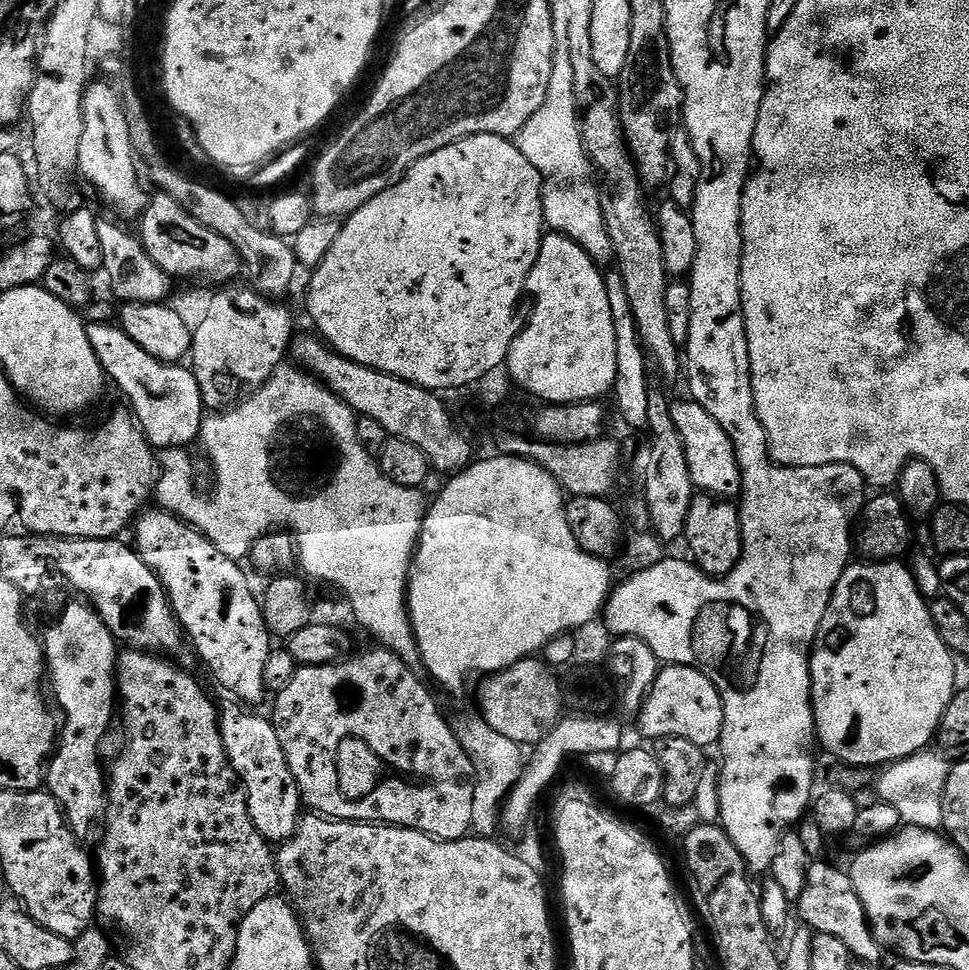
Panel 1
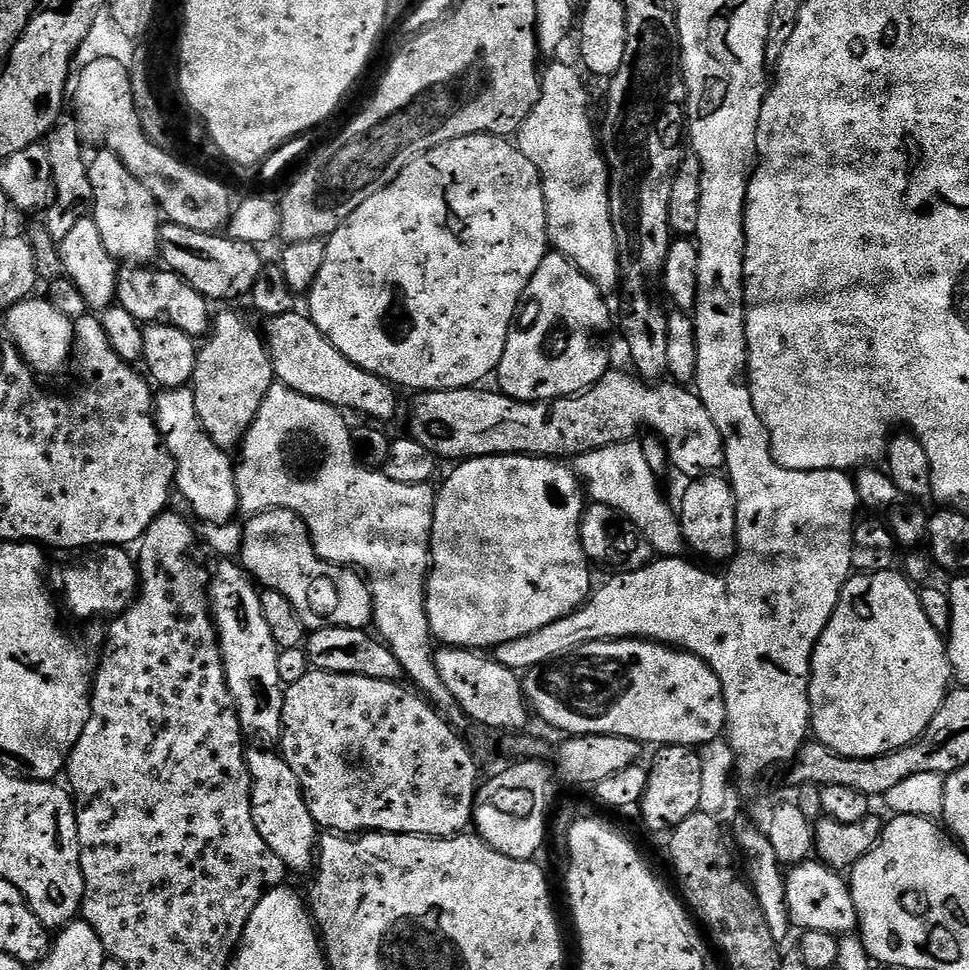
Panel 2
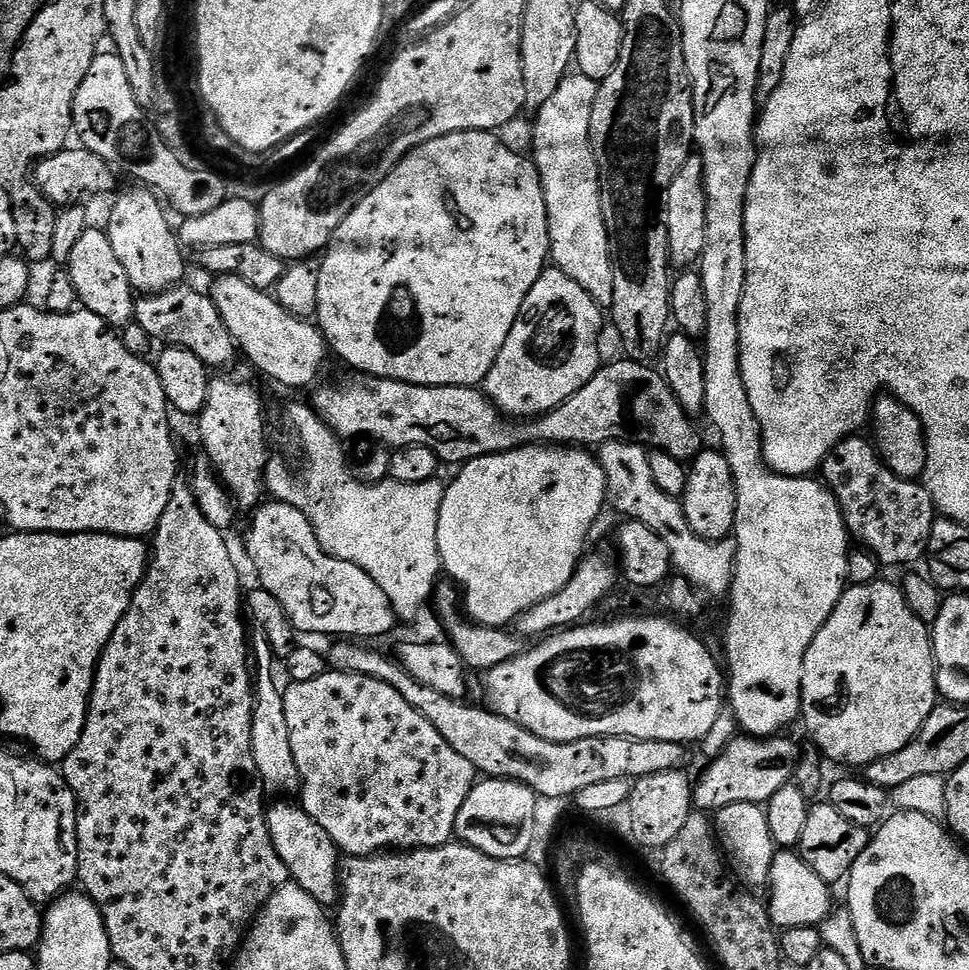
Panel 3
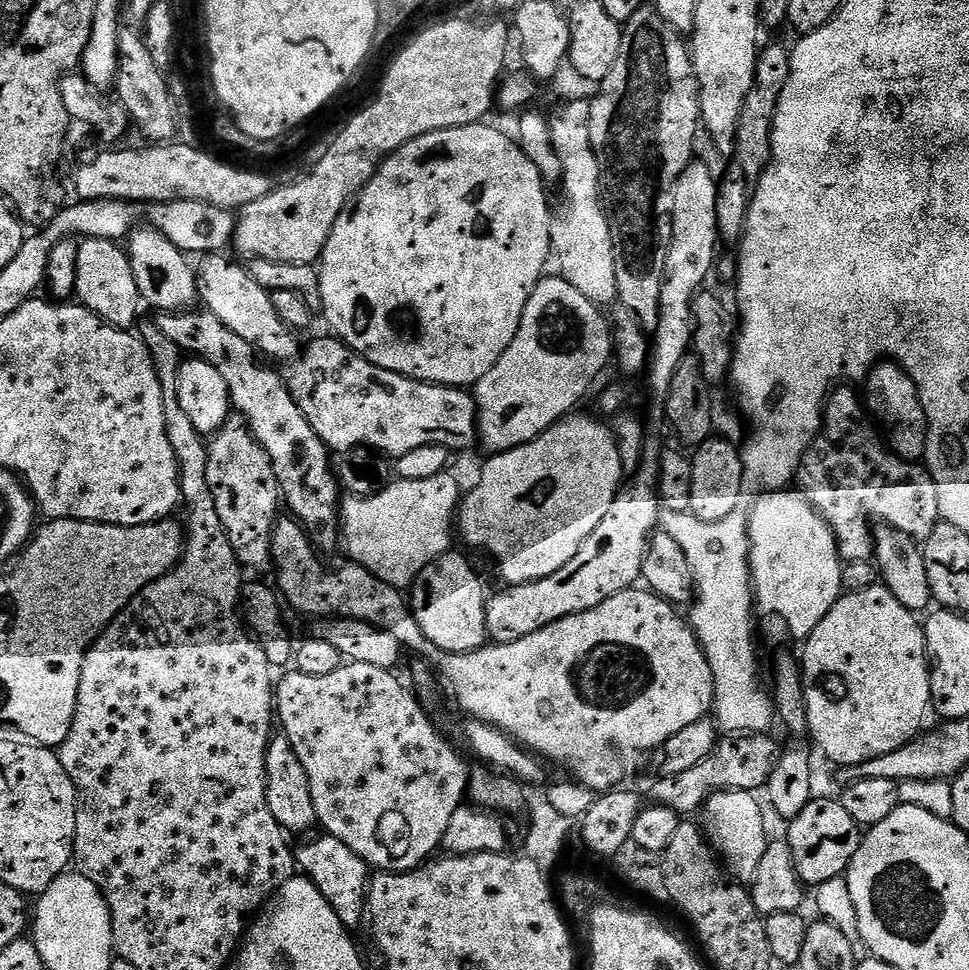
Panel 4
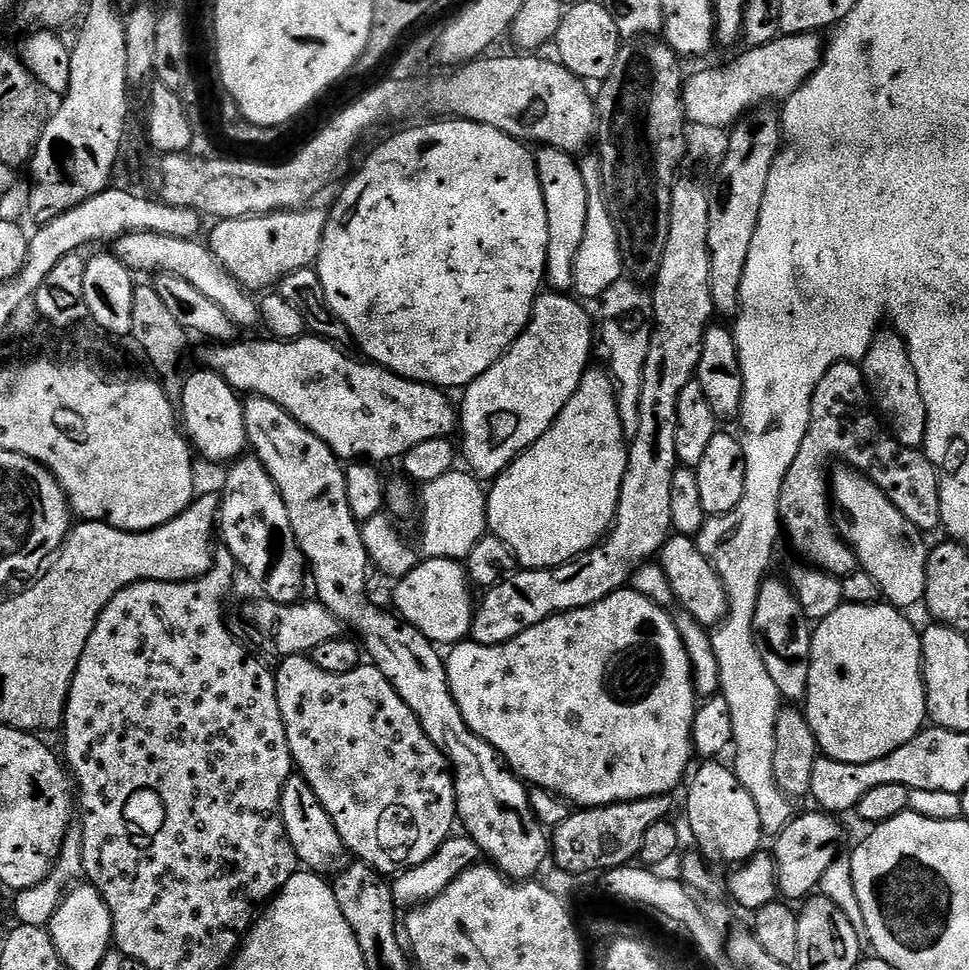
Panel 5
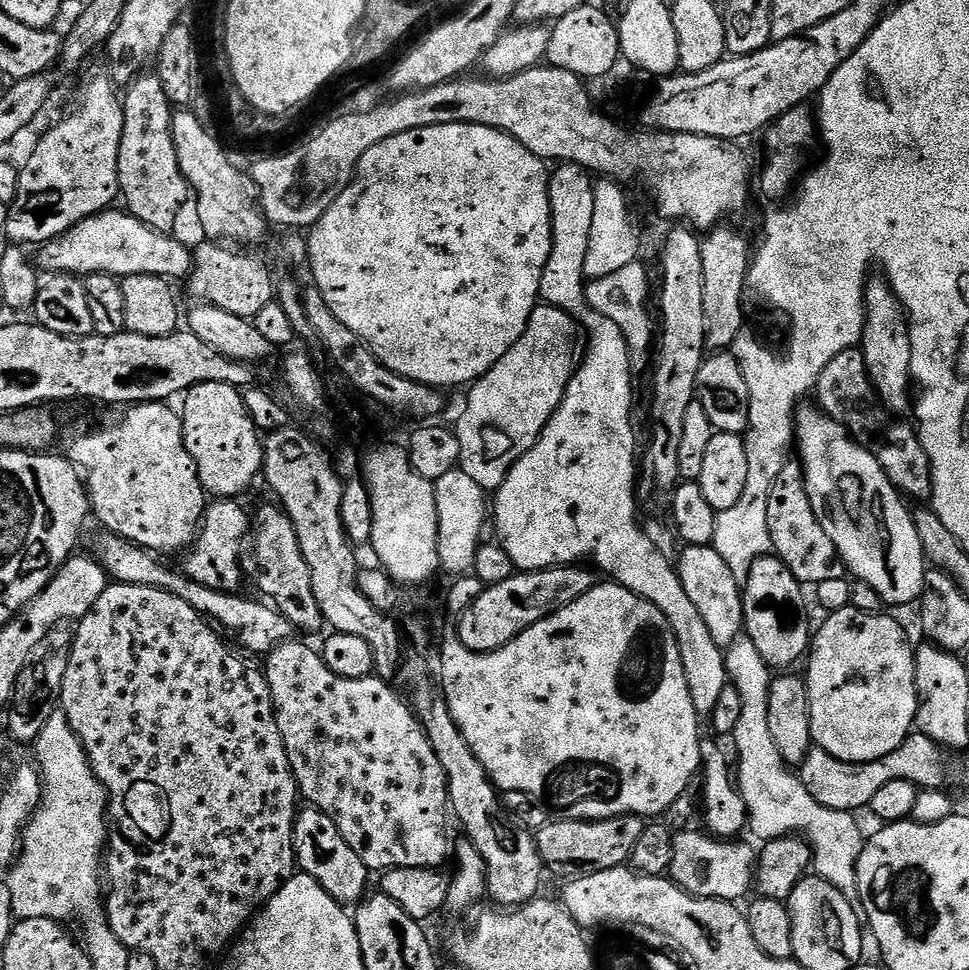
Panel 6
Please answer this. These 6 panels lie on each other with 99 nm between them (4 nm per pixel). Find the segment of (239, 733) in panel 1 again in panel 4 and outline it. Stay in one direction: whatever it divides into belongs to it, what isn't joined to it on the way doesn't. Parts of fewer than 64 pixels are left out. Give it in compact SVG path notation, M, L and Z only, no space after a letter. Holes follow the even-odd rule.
M327 834L321 837L321 840L312 840L309 844L295 849L297 869L312 880L314 886L318 886L318 890L322 890L322 898L330 902L341 924L349 930L355 930L366 920L370 865L362 858L358 858L358 854L354 854L354 850L346 846L346 842Z

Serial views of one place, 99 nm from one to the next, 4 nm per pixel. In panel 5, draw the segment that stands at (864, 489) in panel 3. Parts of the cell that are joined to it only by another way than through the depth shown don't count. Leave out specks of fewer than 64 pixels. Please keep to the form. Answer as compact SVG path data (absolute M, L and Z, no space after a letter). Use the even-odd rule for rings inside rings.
M843 360L830 370L818 382L812 399L810 410L810 426L806 430L806 438L802 438L802 446L798 446L798 454L790 470L786 470L786 478L782 478L782 490L778 494L778 510L780 511L780 526L783 535L788 536L792 548L801 556L805 565L811 566L829 576L843 578L858 571L858 561L854 550L836 529L836 521L830 503L830 469L832 460L843 461L855 471L867 474L869 477L878 478L880 488L898 506L898 510L921 533L929 534L935 528L941 527L942 498L940 497L940 473L928 461L923 451L914 448L904 448L892 438L891 432L882 423L881 417L874 411L870 399L868 385L864 382L864 373L859 363Z

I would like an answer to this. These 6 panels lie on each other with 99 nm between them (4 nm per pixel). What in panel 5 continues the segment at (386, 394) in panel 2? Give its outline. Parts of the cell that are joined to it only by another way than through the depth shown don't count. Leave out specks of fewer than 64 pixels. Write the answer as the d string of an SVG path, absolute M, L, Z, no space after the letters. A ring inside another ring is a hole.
M131 232L115 241L114 255L136 274L139 272L152 272L151 274L169 272L178 278L186 278L186 282L190 282L190 286L194 286L198 294L206 294L210 302L222 306L222 310L226 310L226 314L232 319L237 329L257 327L260 324L260 305L257 297L249 289L243 288L216 261L216 256L207 243L200 243L199 239L186 240L170 238L166 234Z

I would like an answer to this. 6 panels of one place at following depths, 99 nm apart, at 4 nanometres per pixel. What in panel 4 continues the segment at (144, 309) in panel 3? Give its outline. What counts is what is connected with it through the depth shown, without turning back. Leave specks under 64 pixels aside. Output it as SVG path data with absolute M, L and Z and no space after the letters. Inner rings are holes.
M181 310L179 312L165 312L155 317L154 323L160 327L162 334L166 334L166 338L170 338L170 342L174 342L174 346L178 346L180 348L181 353L191 354L193 357L210 362L210 366L214 366L218 370L218 374L222 374L222 378L226 378L228 392L232 395L233 409L239 413L244 423L247 424L249 429L251 429L256 441L262 446L262 450L266 450L266 454L274 466L274 474L280 483L280 494L286 501L287 511L303 525L305 531L308 533L309 539L321 553L325 554L325 552L334 551L336 544L338 548L338 545L342 540L342 485L334 471L334 460L330 455L329 448L320 441L318 434L314 434L314 430L310 426L310 422L306 422L306 414L302 414L302 410L298 410L298 402L294 402L294 398L290 394L285 377L281 375L281 373L279 376L278 373L271 372L270 369L263 368L260 364L255 364L255 360L258 360L258 353L254 345L250 342L246 342L242 338L238 338L238 334L234 334L234 330L230 330L226 326L222 326L222 322L218 318L214 318L214 314L212 312L207 310Z

